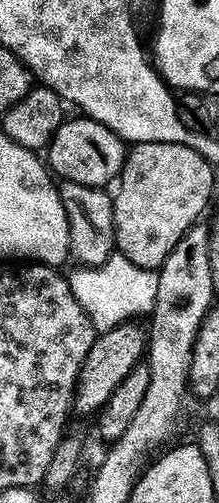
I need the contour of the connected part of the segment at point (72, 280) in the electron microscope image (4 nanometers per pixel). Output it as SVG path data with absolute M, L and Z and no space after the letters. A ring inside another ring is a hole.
M117 251L101 265L78 266L74 270L67 277L69 286L95 329L110 329L152 312L158 295L156 270L141 268Z

